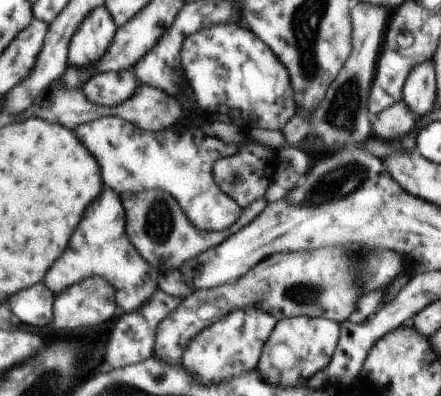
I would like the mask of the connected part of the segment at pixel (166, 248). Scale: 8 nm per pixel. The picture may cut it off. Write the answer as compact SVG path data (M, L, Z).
M164 190L142 191L136 195L126 195L122 199L122 205L126 209L126 233L132 245L138 250L138 253L145 258L150 265L156 269L166 271L168 267L180 269L180 265L196 255L200 255L202 251L220 245L222 239L230 237L232 233L236 233L238 229L246 227L254 217L258 217L258 213L262 213L267 206L268 201L262 198L253 201L247 208L243 208L240 219L226 231L220 233L212 233L212 231L200 231L196 229L189 218L186 219L184 211L180 209L180 205L168 195Z

